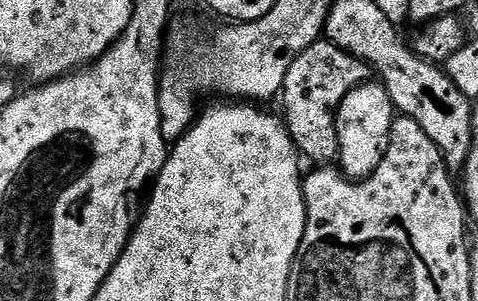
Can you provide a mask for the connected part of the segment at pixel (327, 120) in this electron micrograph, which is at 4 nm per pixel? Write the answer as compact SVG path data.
M326 39L313 42L306 51L297 55L293 67L289 67L289 75L285 75L281 94L282 116L291 132L291 138L295 140L295 148L306 160L308 157L323 165L326 161L334 162L338 158L335 116L339 104L345 99L345 95L349 95L349 91L368 80L367 73L369 74L367 62L357 59Z

